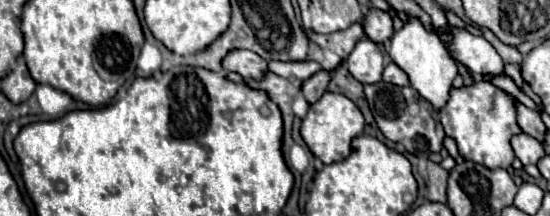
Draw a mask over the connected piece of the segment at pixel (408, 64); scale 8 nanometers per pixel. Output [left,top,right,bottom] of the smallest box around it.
[388,16,458,112]

